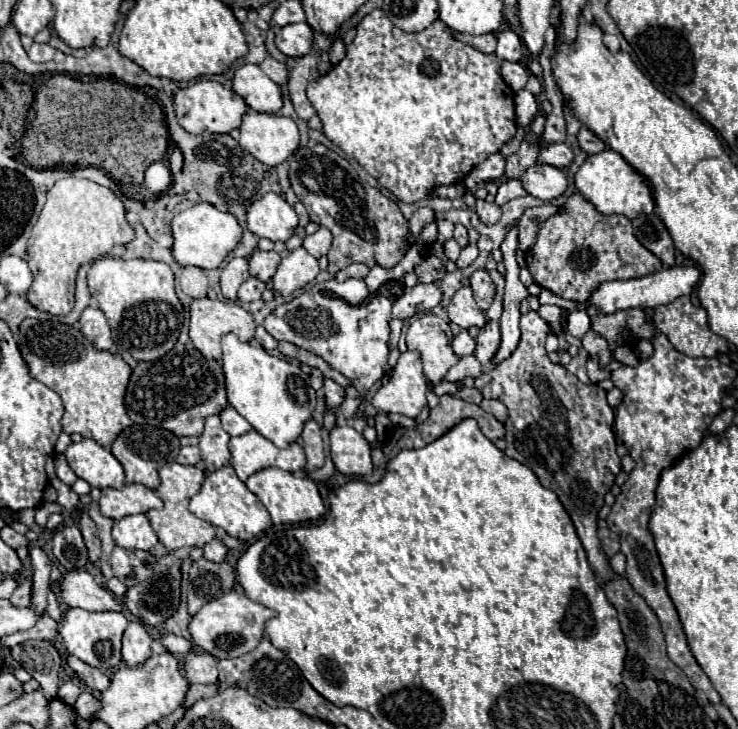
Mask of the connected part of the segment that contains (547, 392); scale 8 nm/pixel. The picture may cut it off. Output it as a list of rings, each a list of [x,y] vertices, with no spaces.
[[[529,311],[521,315],[519,321],[521,327],[521,341],[517,349],[511,353],[509,359],[493,365],[491,369],[485,369],[479,377],[475,377],[475,387],[481,391],[487,399],[499,399],[509,409],[509,419],[505,421],[505,441],[507,449],[505,453],[519,463],[527,465],[539,481],[555,491],[563,507],[573,519],[573,525],[577,529],[577,535],[587,551],[589,563],[595,569],[597,577],[605,583],[609,577],[613,577],[613,569],[609,565],[607,555],[603,555],[599,537],[597,537],[597,511],[603,507],[603,497],[611,489],[615,475],[621,471],[621,459],[615,453],[615,433],[613,433],[613,409],[607,405],[605,391],[597,385],[585,385],[577,377],[573,377],[563,365],[553,365],[545,351],[545,339],[549,333],[549,325],[535,313]]]

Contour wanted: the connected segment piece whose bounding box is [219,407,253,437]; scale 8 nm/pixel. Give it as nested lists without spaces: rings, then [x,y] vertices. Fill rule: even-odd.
[[[227,407],[221,411],[221,423],[223,423],[223,429],[231,435],[231,437],[237,437],[237,435],[245,435],[249,433],[253,427],[249,425],[247,419],[243,419],[233,407]]]

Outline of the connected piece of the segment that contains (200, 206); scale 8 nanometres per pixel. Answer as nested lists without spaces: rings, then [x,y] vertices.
[[[197,203],[191,209],[181,211],[171,221],[171,231],[175,237],[173,257],[181,265],[195,265],[201,269],[217,269],[225,257],[237,247],[243,237],[243,229],[231,213],[223,213],[209,203]]]

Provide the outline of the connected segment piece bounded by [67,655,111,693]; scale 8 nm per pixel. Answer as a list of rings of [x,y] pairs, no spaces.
[[[73,655],[67,657],[67,663],[69,663],[69,667],[75,671],[75,675],[77,675],[91,691],[103,693],[103,691],[109,687],[109,681],[111,681],[111,679],[109,679],[101,669],[91,667],[91,665],[85,665],[83,661],[79,661],[79,659],[73,657]]]

